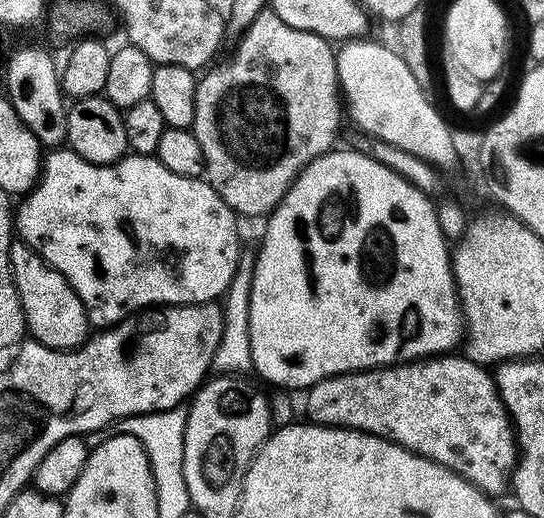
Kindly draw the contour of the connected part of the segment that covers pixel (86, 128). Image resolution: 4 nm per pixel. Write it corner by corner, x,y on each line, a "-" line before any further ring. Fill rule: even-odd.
85,39
73,49
66,67
62,68
59,82
68,97
86,97
67,107
68,146
92,163
113,163
129,151
127,133
123,129
123,114
100,93
104,90
112,52
97,39

